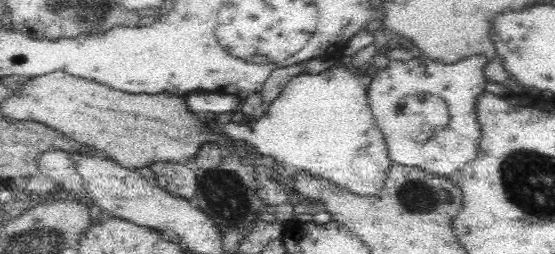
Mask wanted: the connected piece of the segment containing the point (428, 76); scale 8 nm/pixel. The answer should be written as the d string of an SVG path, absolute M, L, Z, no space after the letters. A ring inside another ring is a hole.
M477 55L475 56L469 56L468 58L463 59L457 59L456 62L451 64L441 64L438 60L432 60L427 57L425 58L413 58L413 61L391 61L389 65L387 65L387 68L381 69L378 71L375 75L372 76L372 80L369 82L369 87L367 90L367 99L369 99L368 104L370 105L370 108L373 111L373 115L375 115L375 121L379 127L381 127L381 134L384 135L385 143L387 144L387 151L388 156L391 161L395 164L401 164L406 165L409 167L418 167L419 169L422 169L423 171L435 174L441 177L449 177L449 175L453 175L455 173L455 178L457 176L457 171L461 169L465 165L465 163L469 163L469 161L473 161L473 157L477 157L477 153L479 153L479 139L481 139L481 133L479 133L479 123L477 123L477 115L475 115L475 101L477 101L477 96L479 93L483 93L485 91L485 84L487 81L485 81L485 72L483 69L485 68L485 65L487 64L487 58L484 55ZM405 97L405 101L409 103L409 107L407 109L403 109L401 107L402 99ZM398 107L398 112L400 109L400 112L405 115L405 113L419 113L419 109L411 109L411 107L423 107L421 111L425 113L425 121L427 121L427 133L423 131L421 135L418 135L419 139L417 141L413 141L413 131L411 131L411 127L405 127L399 119L395 121L395 109Z

